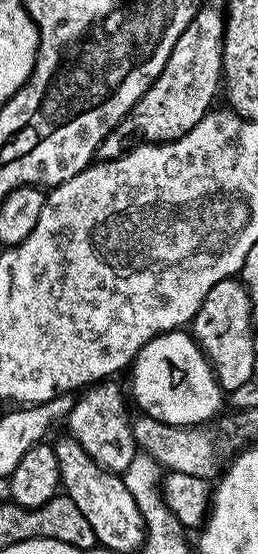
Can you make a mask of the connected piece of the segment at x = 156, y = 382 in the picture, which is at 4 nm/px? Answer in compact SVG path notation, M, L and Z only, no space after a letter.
M182 329L170 330L168 334L156 334L152 342L142 346L130 367L130 374L129 394L134 405L136 402L142 413L171 426L210 423L219 405L223 406L225 402L224 391L220 390L207 358L199 351L199 345L190 333Z

